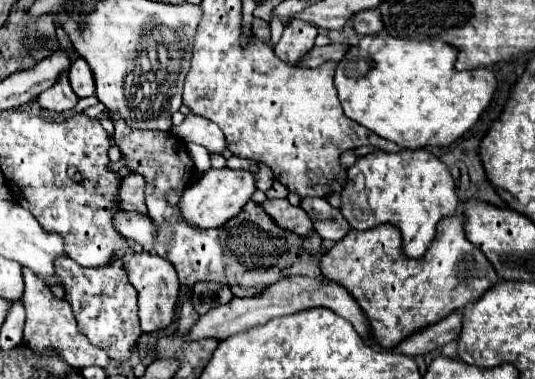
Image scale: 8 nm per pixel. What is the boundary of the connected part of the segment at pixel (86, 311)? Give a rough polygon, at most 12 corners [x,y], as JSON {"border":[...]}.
{"border":[[120,264],[56,272],[80,332],[126,362],[142,330]]}

